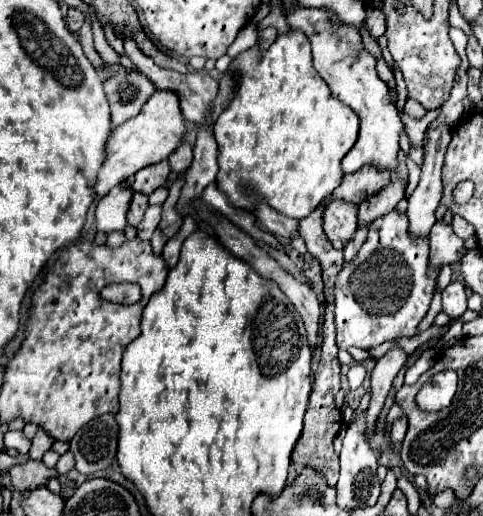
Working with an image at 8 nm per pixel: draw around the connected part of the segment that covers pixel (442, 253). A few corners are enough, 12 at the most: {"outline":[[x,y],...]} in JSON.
{"outline":[[438,222],[430,232],[430,268],[460,262],[464,242],[452,226]]}

